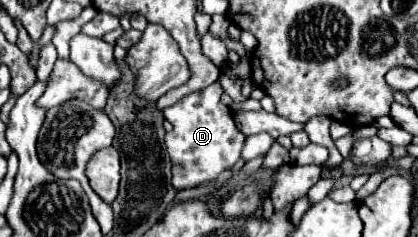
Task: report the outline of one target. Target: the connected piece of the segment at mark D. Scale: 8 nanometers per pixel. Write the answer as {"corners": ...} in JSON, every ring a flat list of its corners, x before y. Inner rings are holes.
{"corners":[[218,82,208,88,184,96,180,102,164,110,164,118,174,126,172,132,166,134,166,148,172,158,172,184,174,188,194,188,202,182,214,180,222,170,234,166,240,160,240,152,244,146,244,134,238,132,232,112,228,106,220,102,222,86]]}

